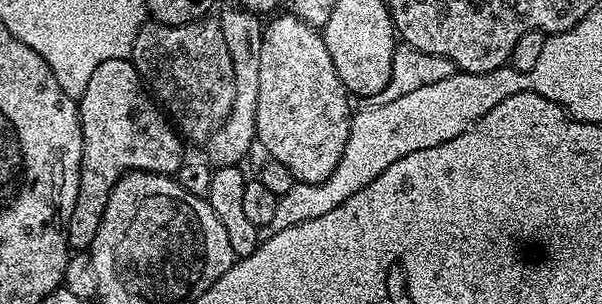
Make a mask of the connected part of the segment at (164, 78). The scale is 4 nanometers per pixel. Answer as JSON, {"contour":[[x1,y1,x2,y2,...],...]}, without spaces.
{"contour":[[146,21,145,25,139,28,139,36,135,36,131,55,138,78,163,110,165,105,164,113,171,119,172,125,186,139,189,137,191,141,201,143,204,143,228,116,231,100,235,100,235,68,231,68,231,52,227,52,227,40,223,40,220,21,209,21,188,22,178,26]]}

